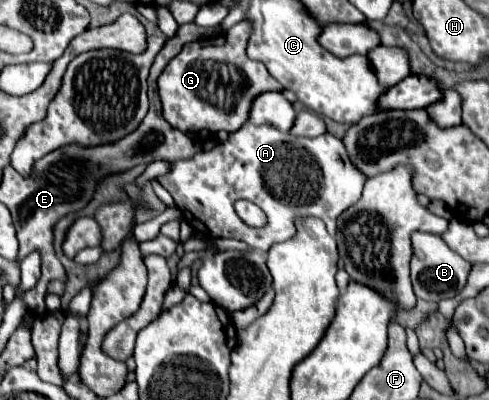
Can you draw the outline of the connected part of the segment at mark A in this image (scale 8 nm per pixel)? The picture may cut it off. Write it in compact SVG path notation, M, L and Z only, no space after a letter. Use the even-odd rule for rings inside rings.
M246 122L240 130L236 130L234 134L230 134L226 142L216 144L212 150L208 150L208 152L198 152L198 154L194 154L194 158L188 158L188 160L172 162L172 164L170 164L170 172L164 174L164 176L158 176L156 180L172 194L172 198L176 200L176 206L178 206L178 208L182 210L182 214L184 214L184 220L186 220L192 228L196 228L200 234L204 234L204 236L208 236L208 238L236 238L236 240L246 242L250 248L258 248L258 250L268 252L274 244L286 242L286 240L290 240L290 238L296 234L296 220L298 220L298 218L316 216L316 218L324 220L328 232L330 232L332 236L336 236L336 218L346 210L346 206L352 206L352 204L360 198L362 186L364 186L364 182L366 182L366 176L350 162L350 156L346 154L344 142L342 142L340 138L332 136L332 134L322 134L322 136L318 136L318 138L294 138L290 132L280 132L280 130L276 130L274 126L266 126L266 124L264 124L264 126L254 126L252 122ZM240 198L246 198L246 200L254 202L256 206L260 206L262 212L264 212L266 218L268 218L268 226L264 226L264 228L250 228L250 226L242 222L234 209L236 200L240 200Z

